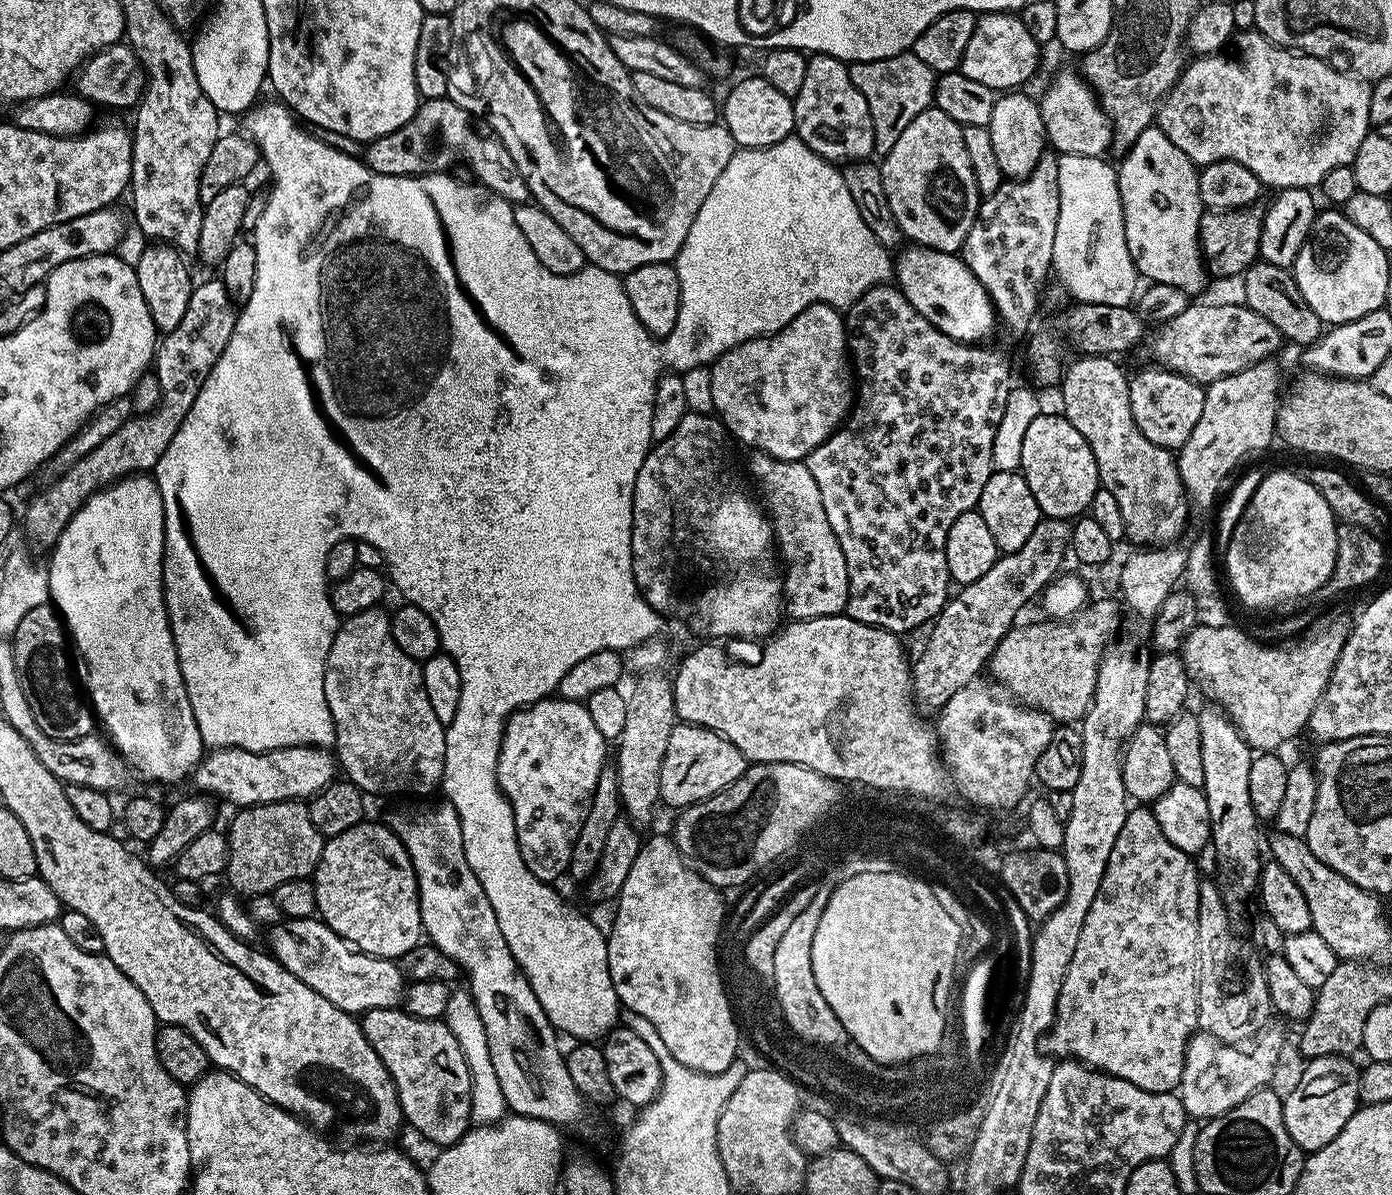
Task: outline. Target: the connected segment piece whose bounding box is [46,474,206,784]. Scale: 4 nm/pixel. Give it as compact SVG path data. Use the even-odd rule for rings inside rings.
M137 474L128 476L124 480L119 480L116 484L112 484L109 488L103 488L100 492L95 492L86 503L72 516L72 521L62 530L62 534L56 540L56 543L51 545L50 552L52 552L52 561L46 564L46 571L48 573L48 594L51 603L54 605L57 612L60 614L61 620L64 621L65 628L68 629L69 637L74 641L74 647L81 660L84 661L84 667L88 670L88 695L92 698L92 706L94 709L94 716L97 721L104 723L103 735L107 737L113 749L119 755L123 756L125 764L133 773L136 772L140 776L145 776L148 780L157 780L160 784L176 784L179 780L184 780L193 775L196 770L196 765L200 763L202 757L205 755L206 749L202 742L202 734L198 734L198 722L194 718L194 710L190 710L190 698L186 694L186 686L182 678L182 670L178 666L178 654L174 646L174 638L172 637L172 627L168 621L168 607L164 601L164 507L162 506L162 494L158 490L155 479L148 474Z

